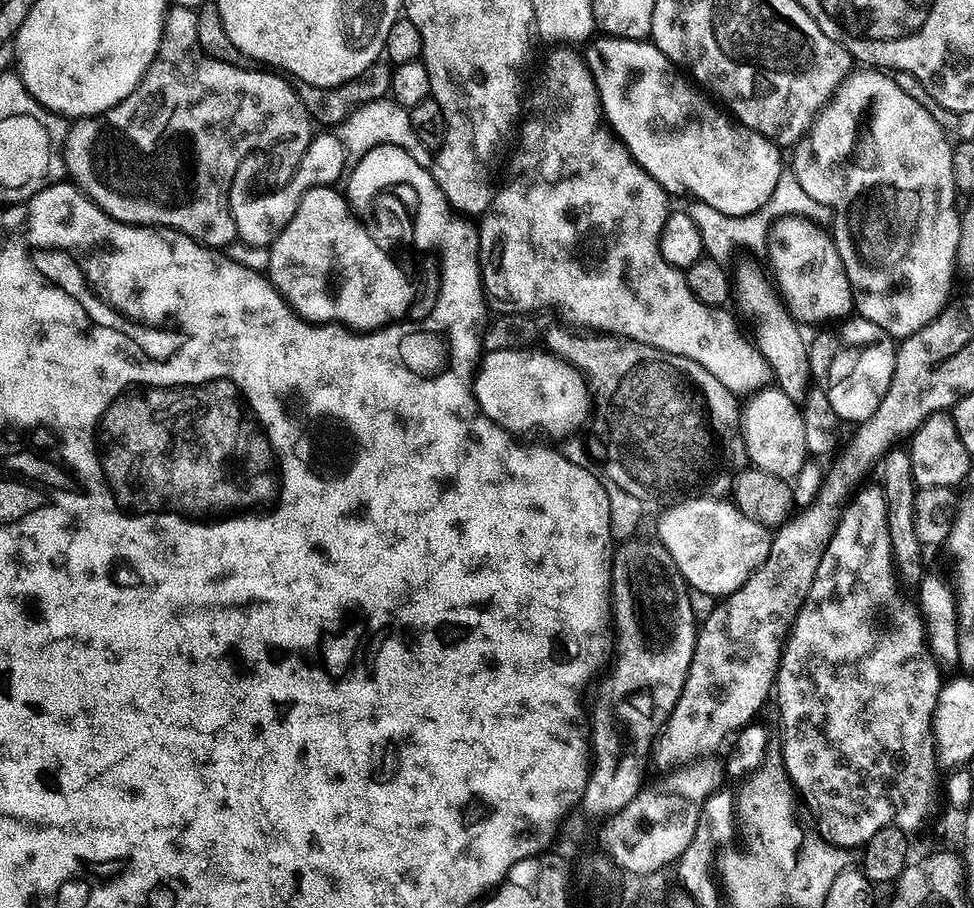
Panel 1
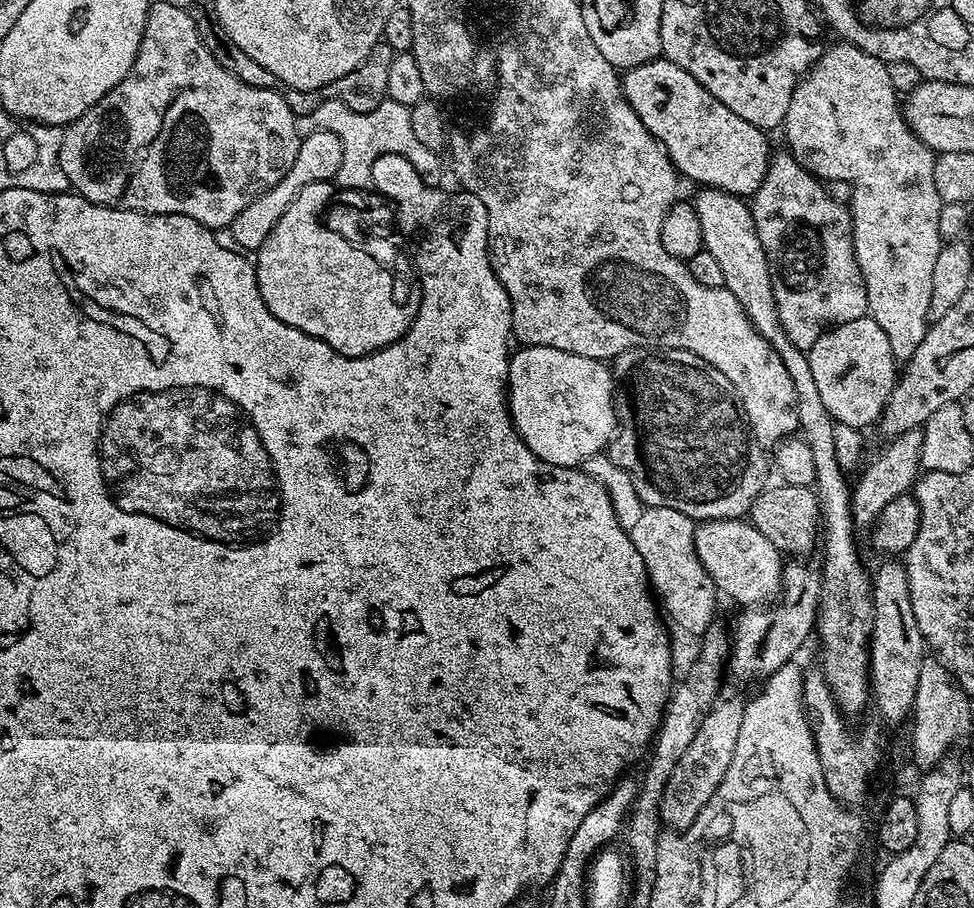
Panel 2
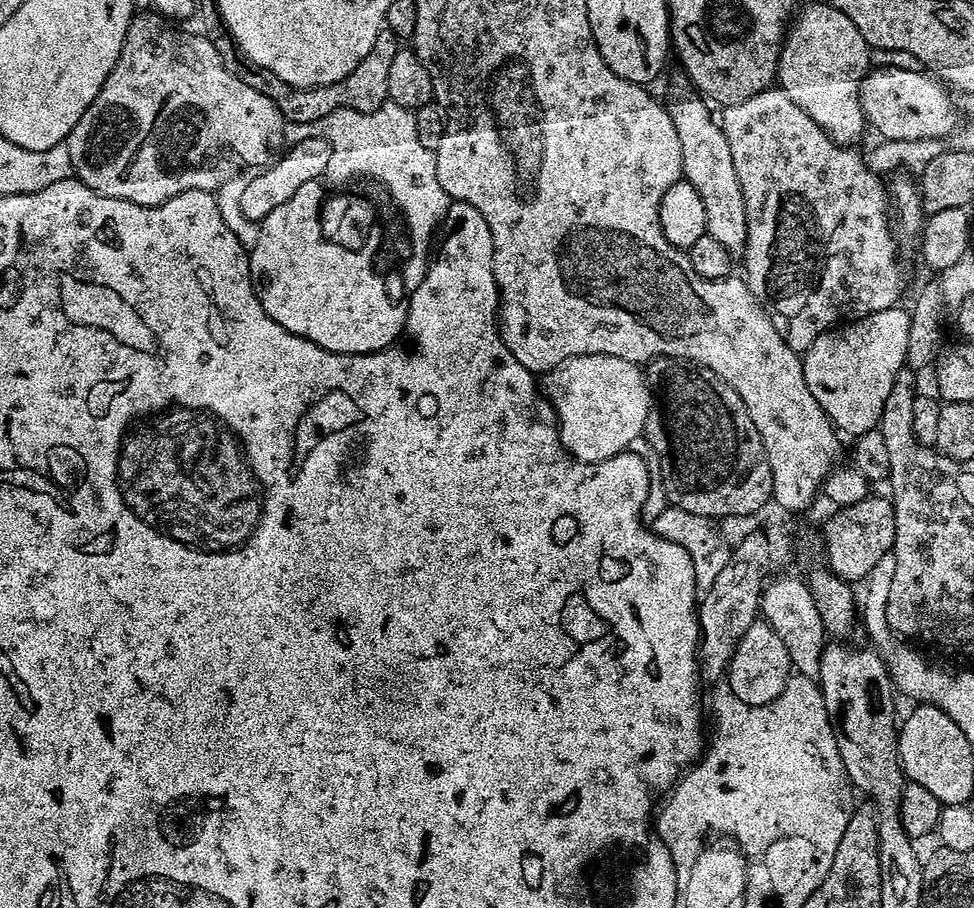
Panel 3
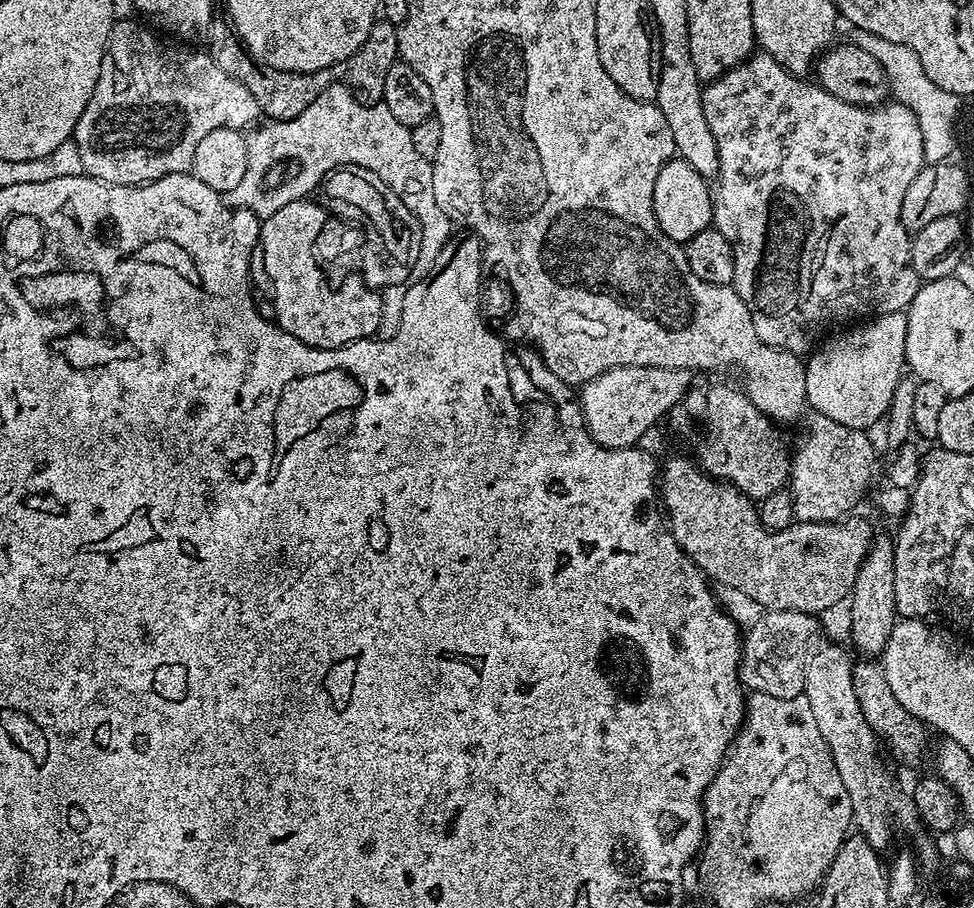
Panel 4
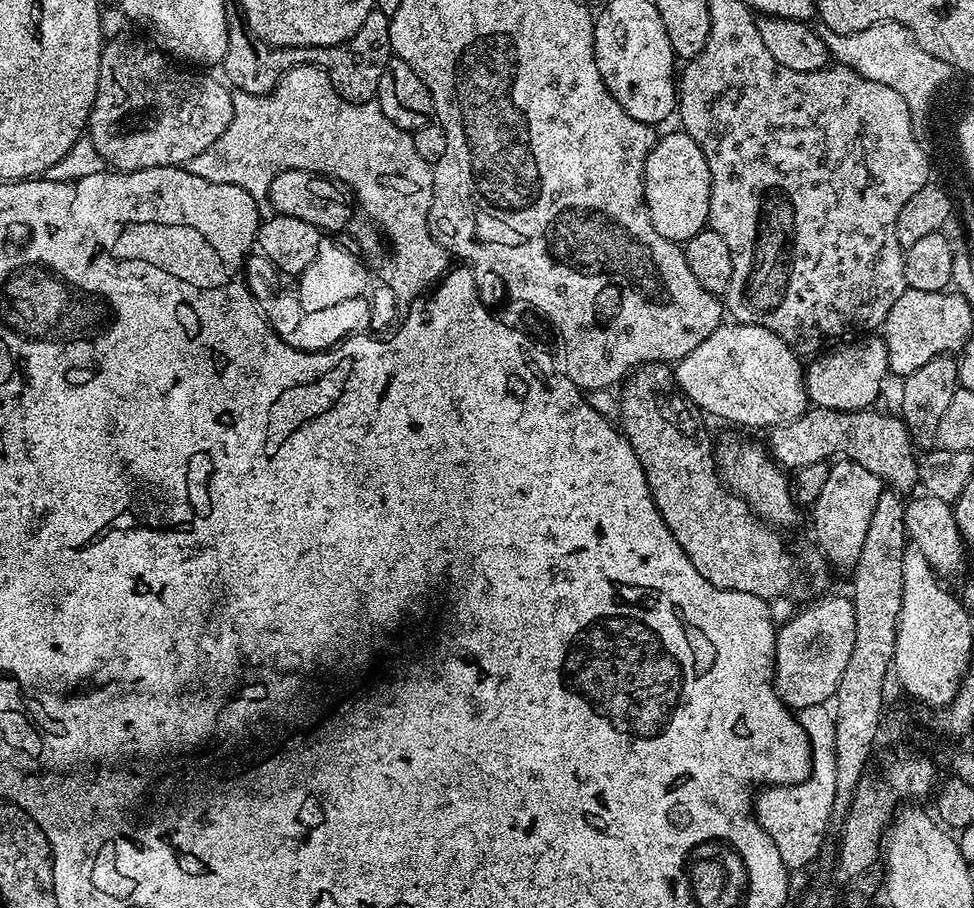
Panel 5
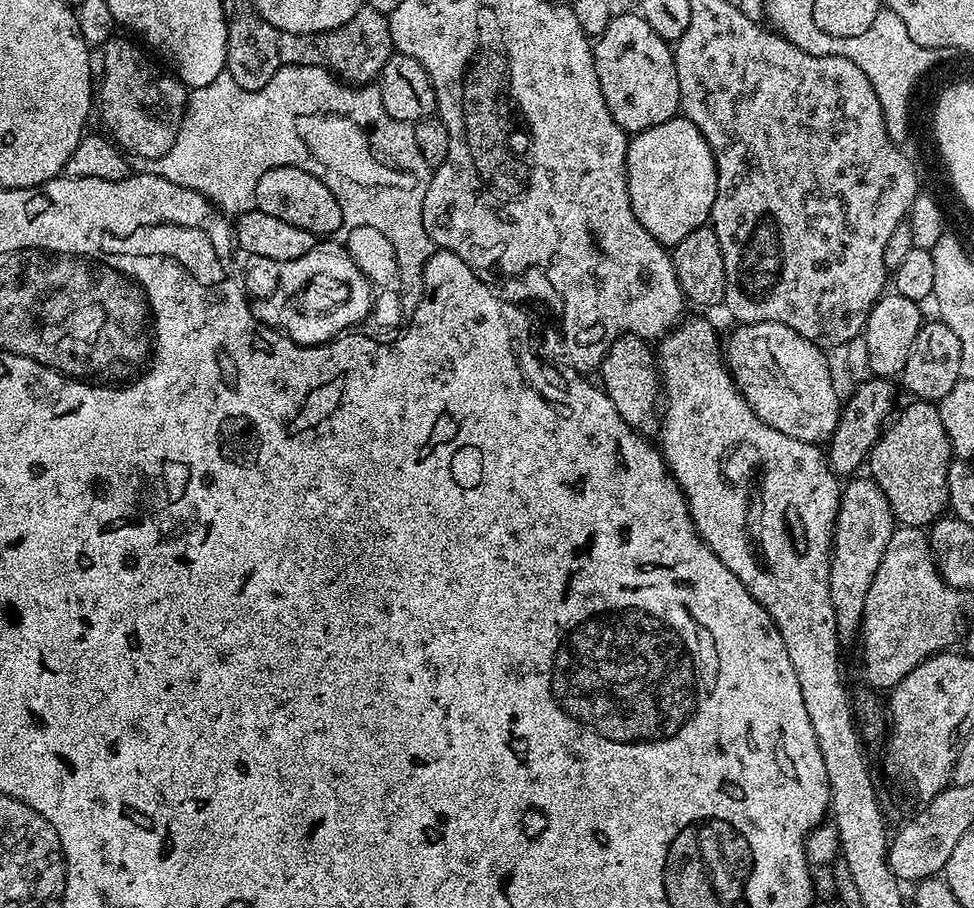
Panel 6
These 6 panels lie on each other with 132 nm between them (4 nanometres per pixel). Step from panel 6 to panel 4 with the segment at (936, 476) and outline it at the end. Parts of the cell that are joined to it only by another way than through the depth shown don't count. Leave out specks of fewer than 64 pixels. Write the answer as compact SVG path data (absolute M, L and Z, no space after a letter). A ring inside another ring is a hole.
M700 384L697 386L689 387L687 394L682 400L679 400L670 413L670 421L672 420L672 428L685 440L688 444L693 444L696 447L696 453L694 453L695 459L698 461L701 468L708 473L709 476L733 484L738 491L742 494L746 494L754 502L765 500L770 494L774 494L774 490L785 487L789 483L790 473L792 470L792 462L790 459L790 444L780 437L781 429L777 427L773 421L768 417L763 416L760 411L754 406L754 402L750 402L750 398L745 396L743 391L739 387L731 388L728 384Z

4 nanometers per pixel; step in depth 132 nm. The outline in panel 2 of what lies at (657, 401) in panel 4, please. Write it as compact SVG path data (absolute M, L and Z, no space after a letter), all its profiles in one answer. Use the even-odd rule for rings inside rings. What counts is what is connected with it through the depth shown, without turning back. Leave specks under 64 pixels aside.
M520 346L517 349L508 361L508 407L512 423L528 449L542 462L563 468L575 468L596 453L603 453L609 440L616 435L618 423L618 384L613 369L605 361L554 350L550 346Z

